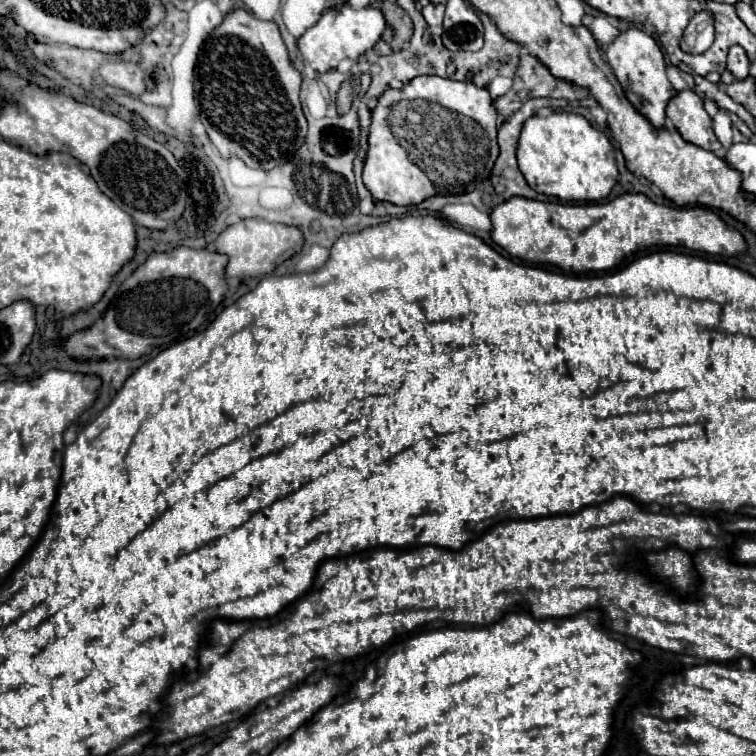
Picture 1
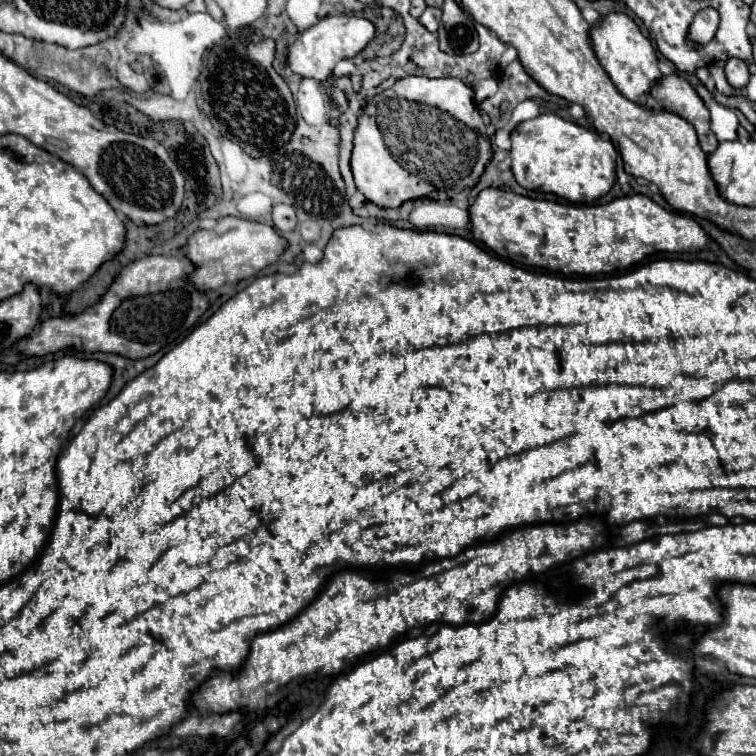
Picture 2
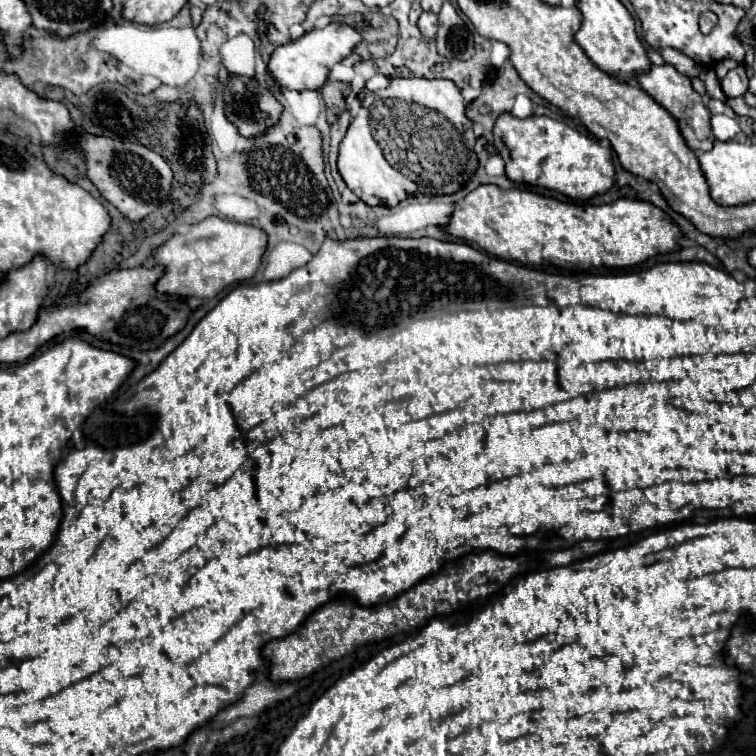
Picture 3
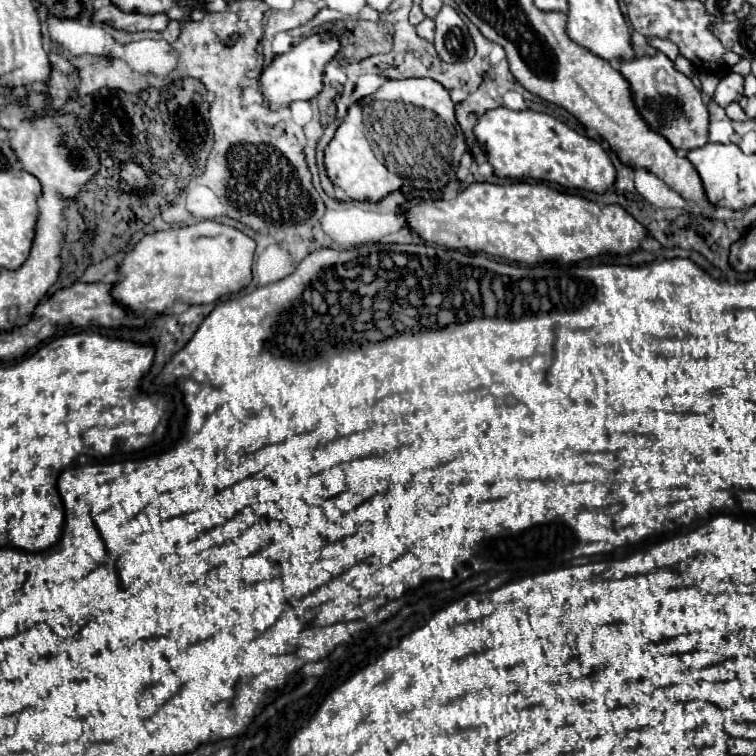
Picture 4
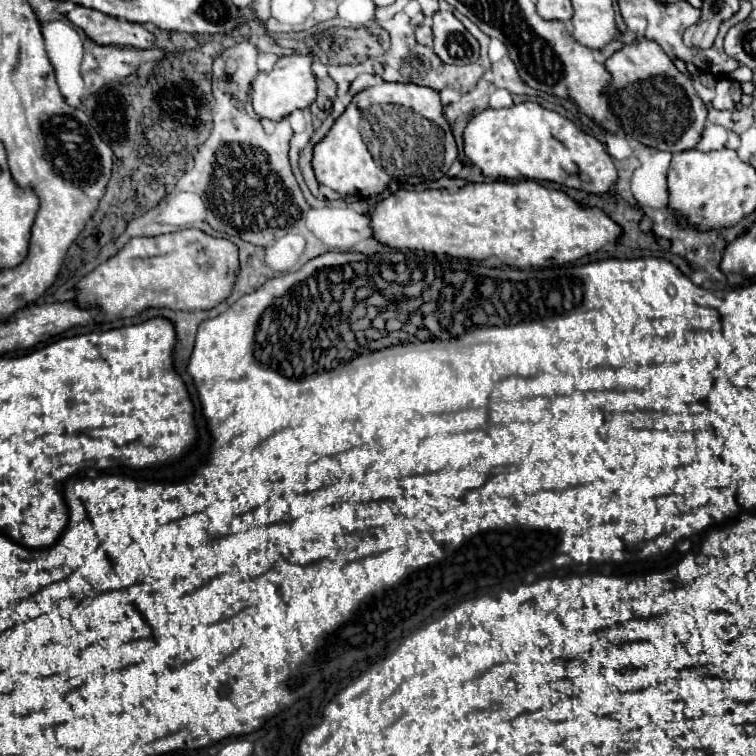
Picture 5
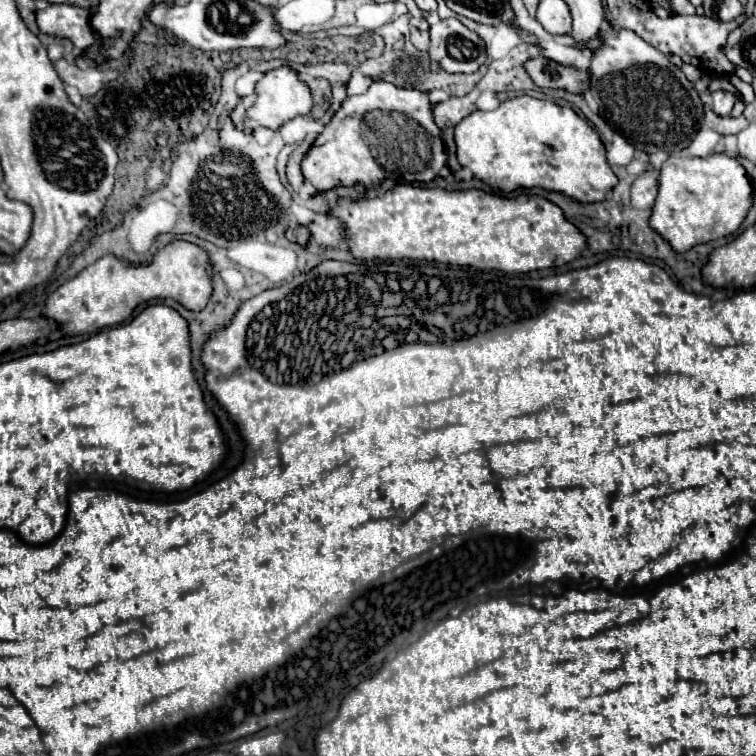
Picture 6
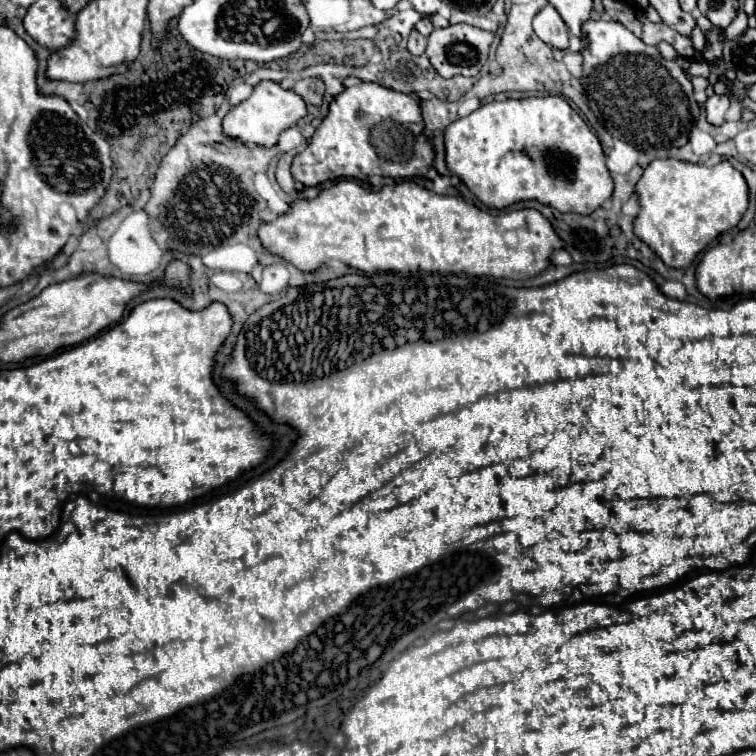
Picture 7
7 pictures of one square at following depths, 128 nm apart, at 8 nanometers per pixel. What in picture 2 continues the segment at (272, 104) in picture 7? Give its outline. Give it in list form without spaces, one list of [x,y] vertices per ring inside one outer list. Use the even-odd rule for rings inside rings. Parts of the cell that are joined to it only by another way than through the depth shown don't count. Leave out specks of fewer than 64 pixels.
[[[324,16],[320,18],[312,28],[300,32],[292,46],[288,48],[288,60],[290,68],[298,76],[314,78],[314,80],[326,80],[332,74],[332,68],[338,60],[354,58],[358,52],[362,52],[368,42],[376,36],[376,26],[360,16]]]

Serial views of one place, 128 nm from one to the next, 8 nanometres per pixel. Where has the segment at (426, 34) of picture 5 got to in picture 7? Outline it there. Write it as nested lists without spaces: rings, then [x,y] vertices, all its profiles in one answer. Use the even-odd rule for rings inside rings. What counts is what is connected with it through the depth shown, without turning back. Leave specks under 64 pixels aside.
[[[412,30],[410,38],[408,38],[408,50],[412,54],[416,54],[416,56],[424,54],[424,50],[426,50],[426,36],[422,36],[418,30]]]

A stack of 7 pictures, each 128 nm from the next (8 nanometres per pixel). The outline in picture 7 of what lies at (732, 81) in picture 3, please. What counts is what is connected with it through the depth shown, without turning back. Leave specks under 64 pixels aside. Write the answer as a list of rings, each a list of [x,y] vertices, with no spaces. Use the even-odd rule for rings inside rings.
[[[710,96],[708,102],[704,104],[706,106],[706,116],[708,116],[708,122],[714,124],[714,126],[720,126],[724,122],[724,114],[726,110],[730,108],[730,98],[728,96]]]

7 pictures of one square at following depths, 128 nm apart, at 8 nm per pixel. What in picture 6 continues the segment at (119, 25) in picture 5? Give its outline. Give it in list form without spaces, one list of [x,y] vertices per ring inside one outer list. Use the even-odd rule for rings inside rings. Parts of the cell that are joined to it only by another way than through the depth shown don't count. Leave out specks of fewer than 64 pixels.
[[[50,4],[46,10],[36,12],[38,28],[52,36],[72,40],[78,50],[86,50],[96,42],[96,32],[90,24],[90,12],[70,4]]]

